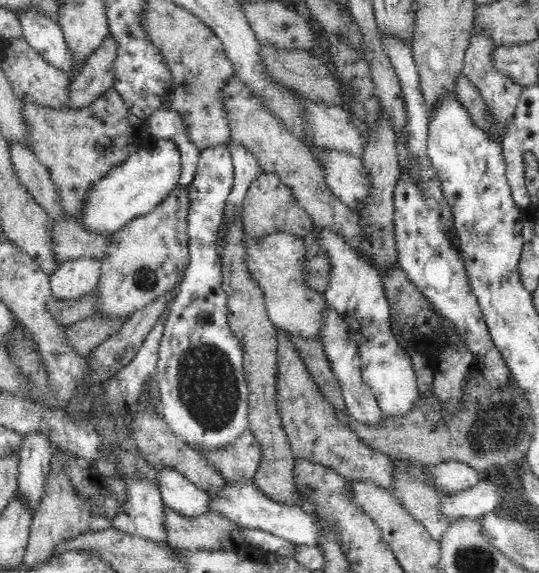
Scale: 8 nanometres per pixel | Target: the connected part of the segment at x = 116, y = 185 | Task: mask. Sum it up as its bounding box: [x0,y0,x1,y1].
[78,138,180,235]

